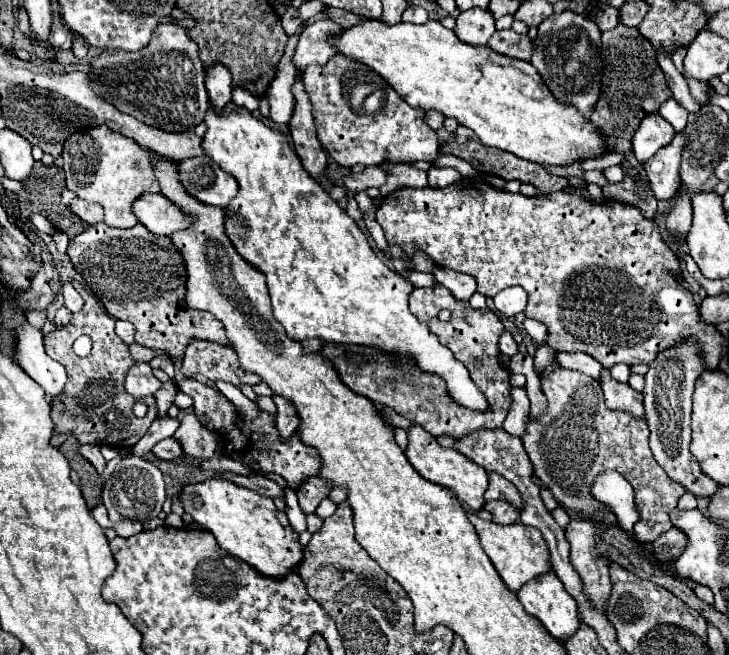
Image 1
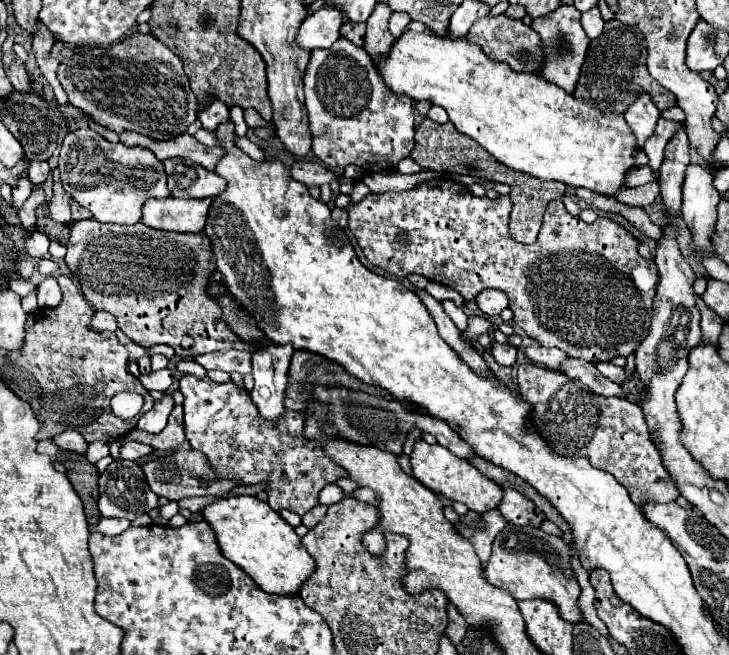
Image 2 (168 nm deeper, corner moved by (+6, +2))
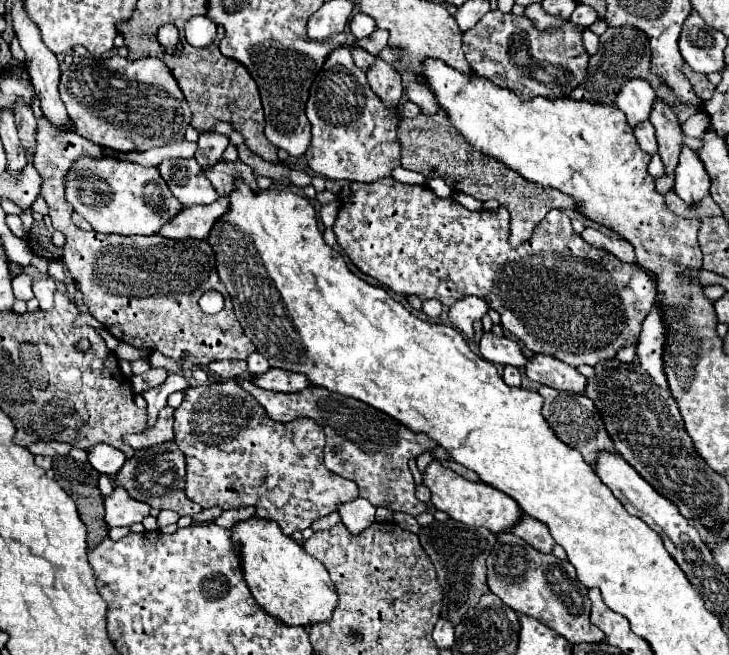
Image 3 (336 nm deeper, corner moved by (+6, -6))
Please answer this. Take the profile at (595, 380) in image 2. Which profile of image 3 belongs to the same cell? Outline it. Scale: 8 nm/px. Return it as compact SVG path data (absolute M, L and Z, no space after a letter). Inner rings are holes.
M532 355L526 363L526 377L530 381L550 385L560 391L582 393L586 387L586 377L580 375L574 367L550 357L550 355Z

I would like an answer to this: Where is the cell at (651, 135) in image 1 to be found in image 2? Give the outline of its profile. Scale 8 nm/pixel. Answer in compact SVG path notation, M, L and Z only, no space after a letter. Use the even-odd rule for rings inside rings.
M640 95L636 99L636 103L632 103L630 109L626 111L624 119L630 125L630 129L634 131L638 147L644 147L648 137L654 135L654 129L656 129L656 123L658 123L660 115L658 115L658 107L650 101L650 97Z

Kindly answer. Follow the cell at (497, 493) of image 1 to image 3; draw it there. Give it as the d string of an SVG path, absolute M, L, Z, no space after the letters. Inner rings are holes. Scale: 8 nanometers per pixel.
M528 515L522 517L522 523L514 527L514 535L522 537L530 547L534 547L540 553L552 553L552 547L556 545L552 535L548 533L548 527L544 523L538 523L536 519L530 519Z

